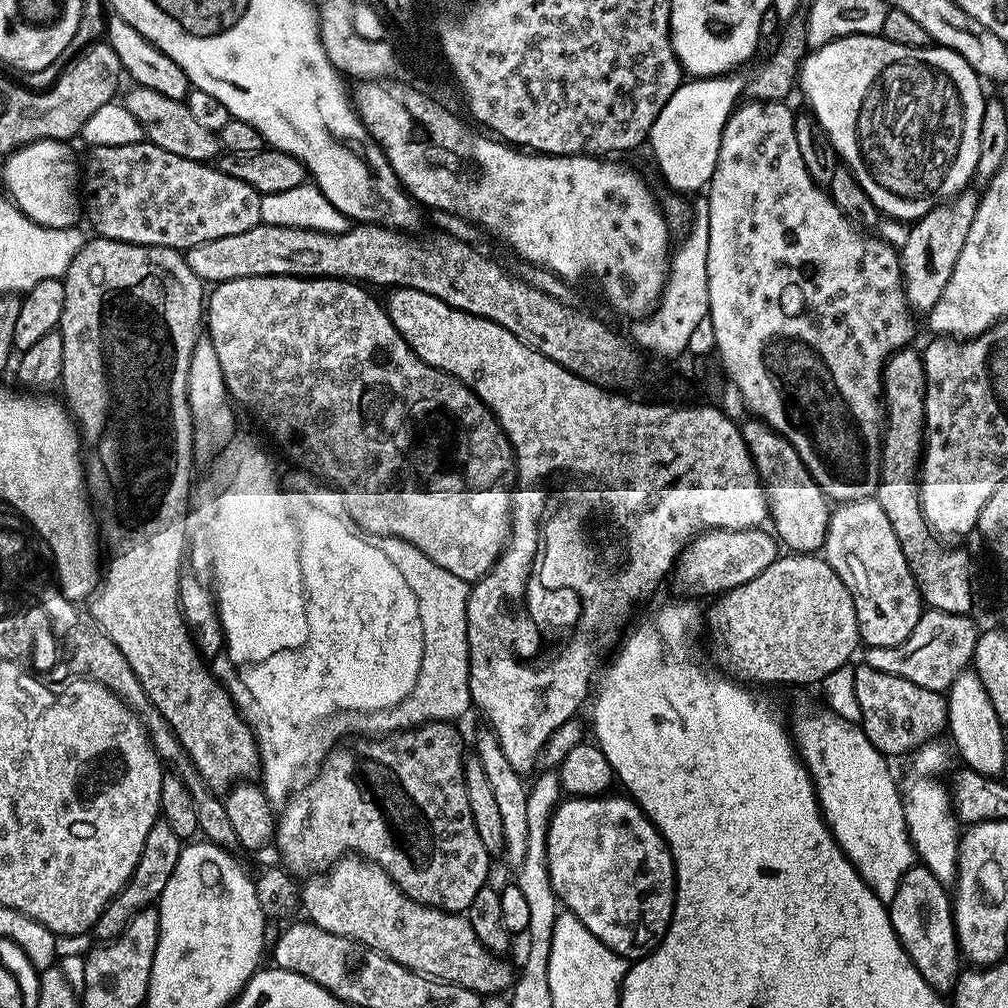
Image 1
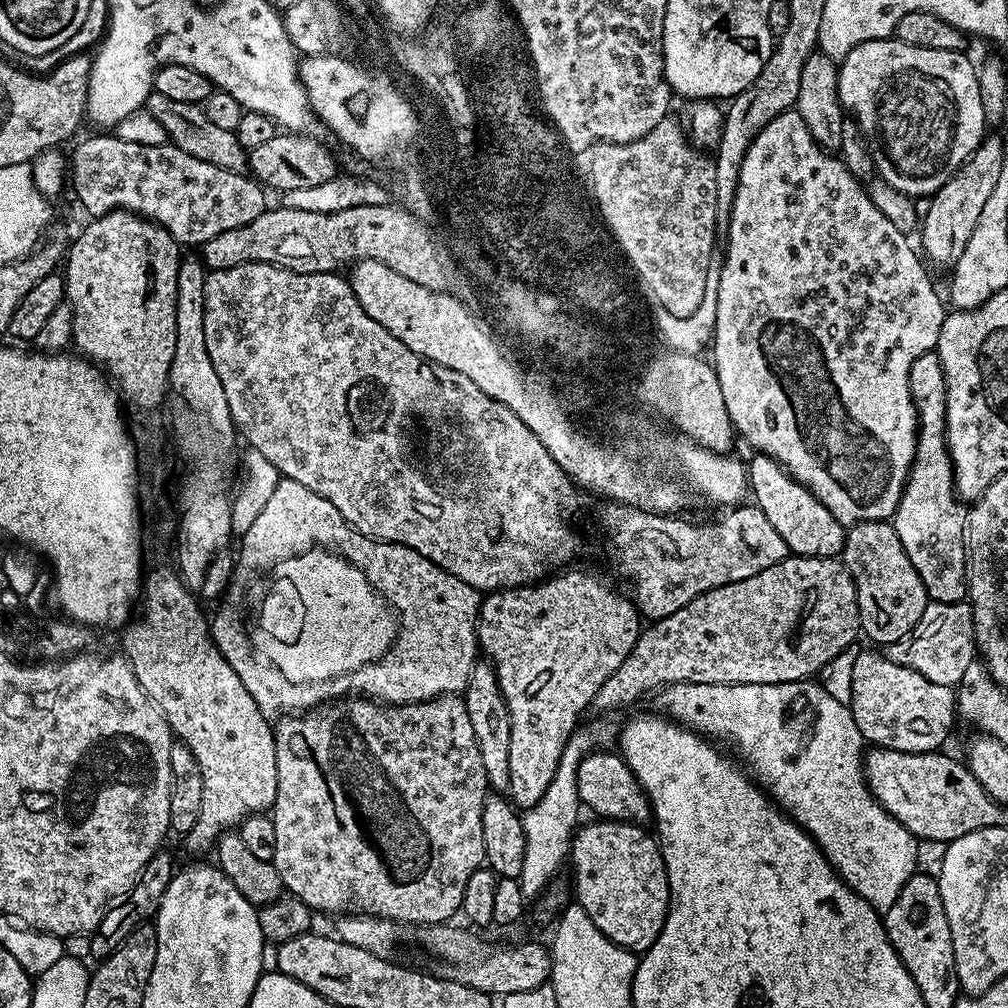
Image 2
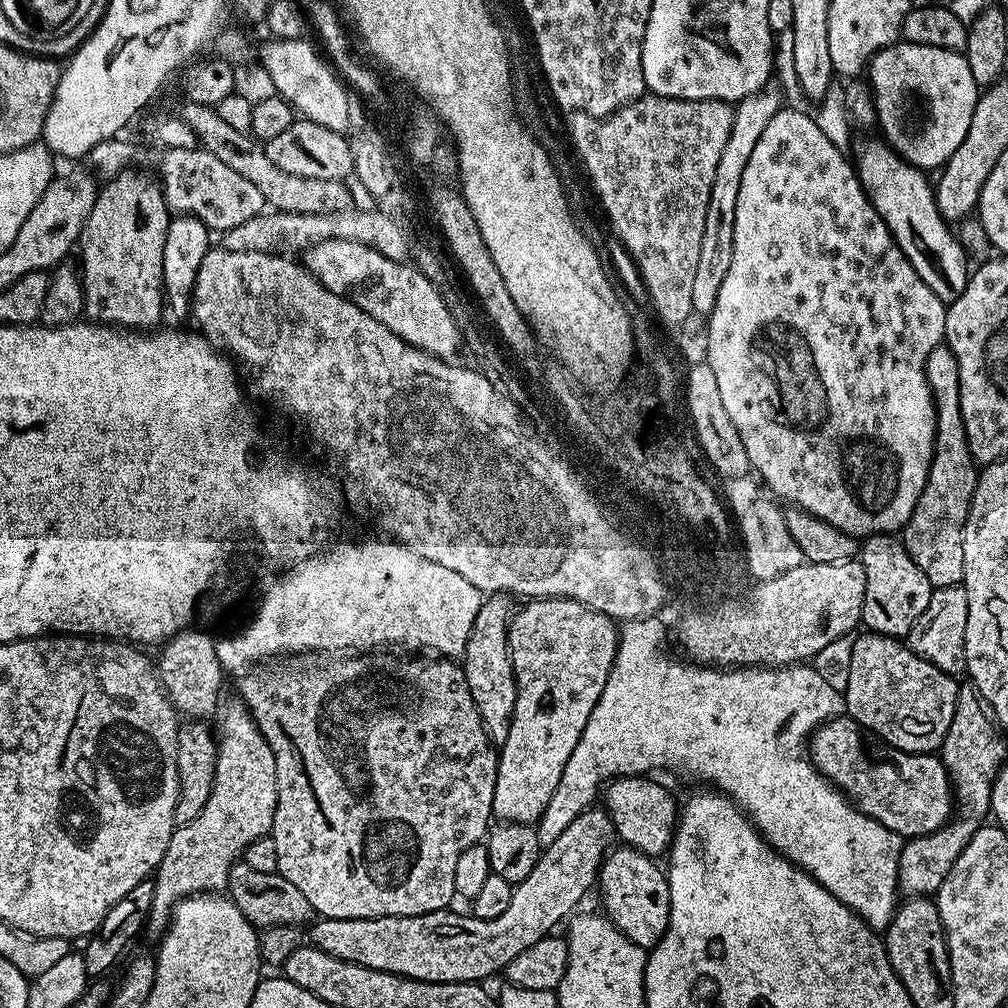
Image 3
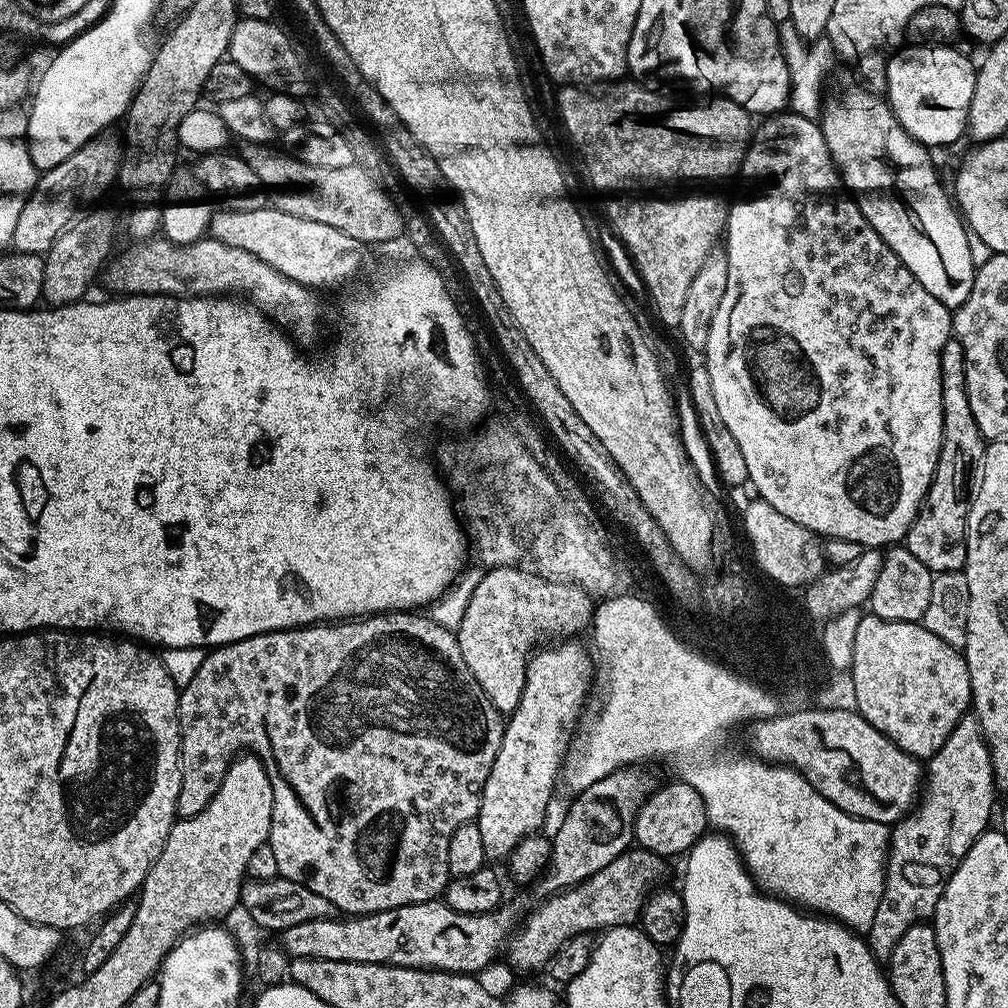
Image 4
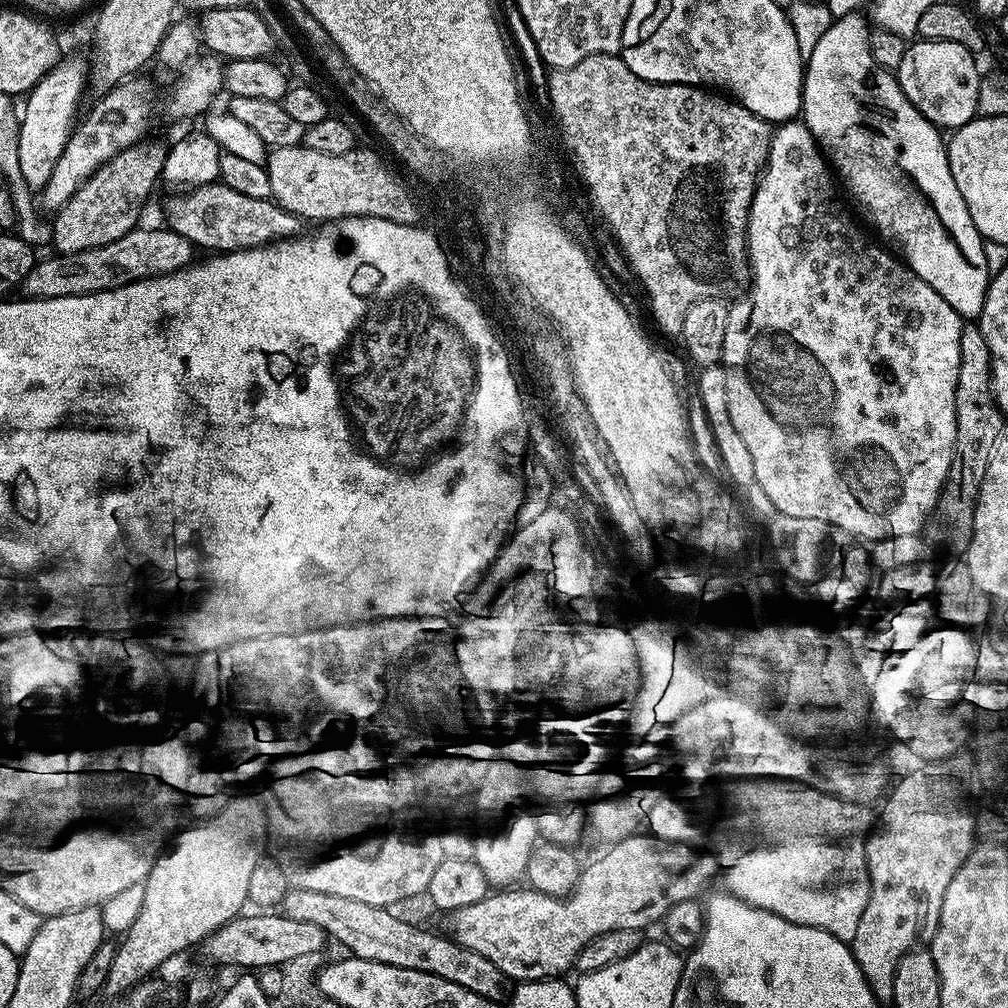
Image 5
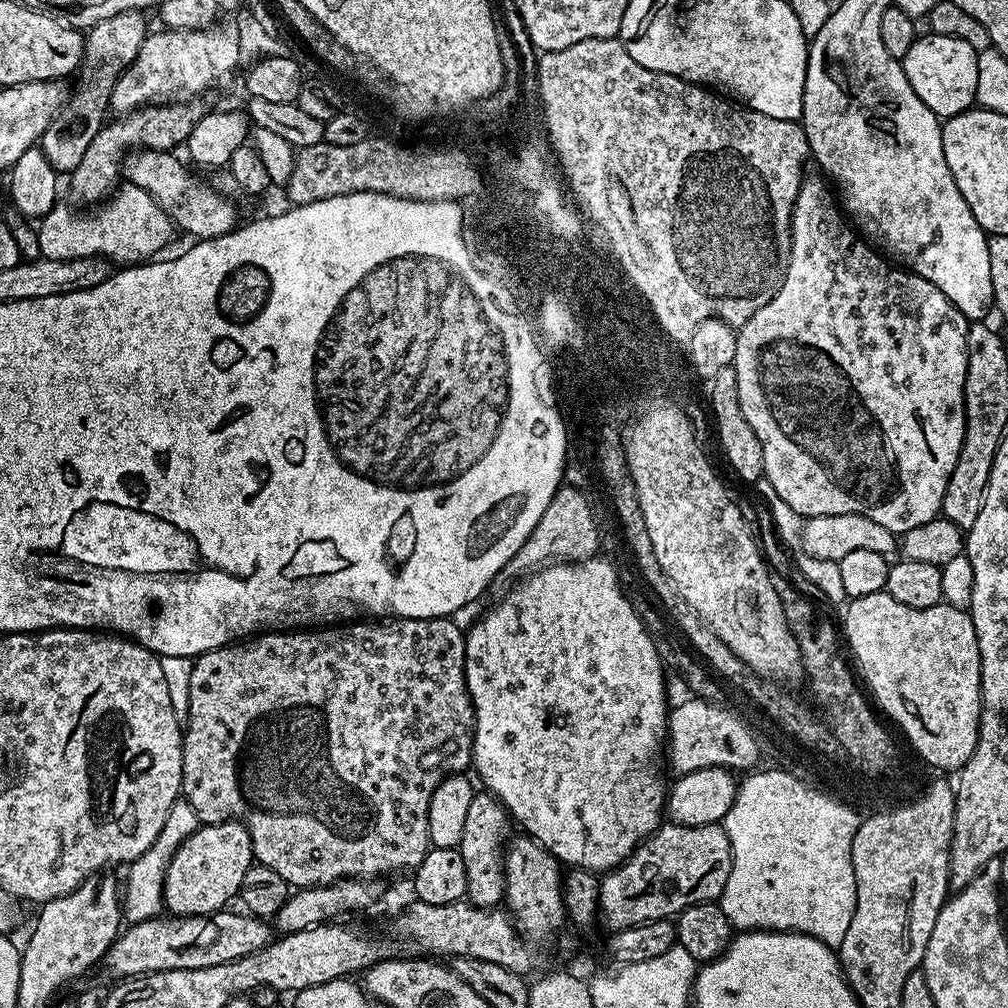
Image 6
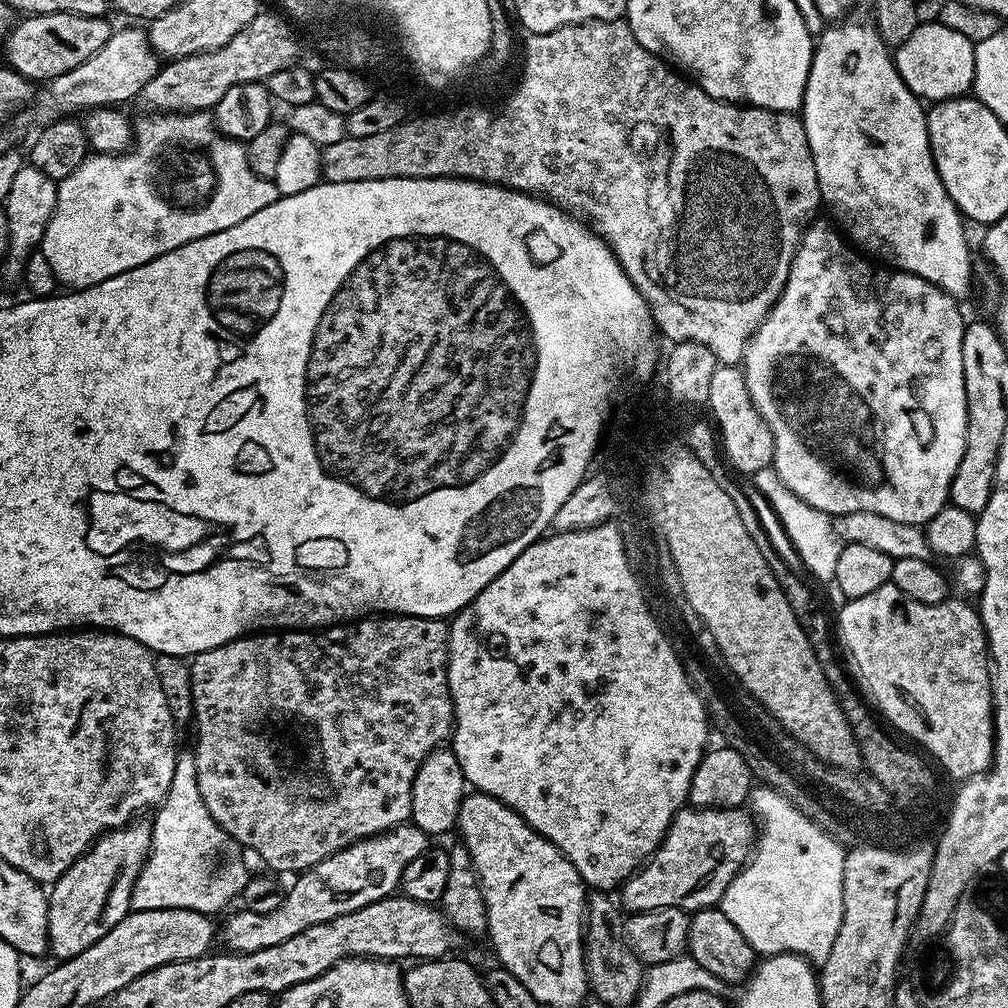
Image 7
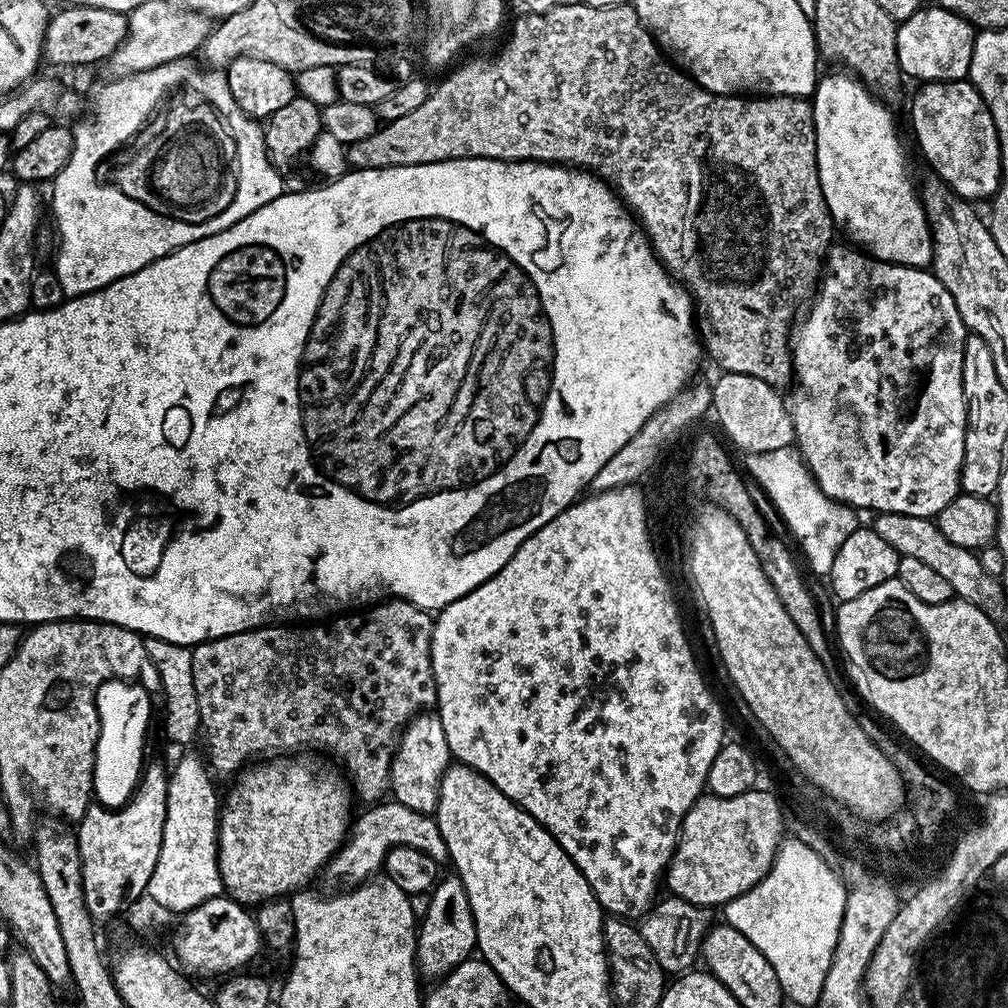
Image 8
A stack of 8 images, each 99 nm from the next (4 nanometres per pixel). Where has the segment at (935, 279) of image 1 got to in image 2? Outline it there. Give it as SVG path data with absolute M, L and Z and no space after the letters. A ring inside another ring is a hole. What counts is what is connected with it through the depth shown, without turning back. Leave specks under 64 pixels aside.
M985 135L968 161L927 201L928 213L923 213L918 228L919 247L922 252L924 247L923 255L928 255L934 263L955 265L962 250L966 250L966 242L970 242L970 234L974 234L974 226L978 226L978 214L982 214L986 201L998 183L998 173L1002 171L1003 145L999 135Z

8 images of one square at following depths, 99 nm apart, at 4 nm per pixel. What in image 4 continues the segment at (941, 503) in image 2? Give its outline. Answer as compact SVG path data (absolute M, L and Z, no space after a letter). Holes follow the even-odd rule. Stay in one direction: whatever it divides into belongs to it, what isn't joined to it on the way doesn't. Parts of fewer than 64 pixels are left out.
M949 358L941 359L940 368L944 373L942 374L942 394L944 395L944 437L942 438L942 442L940 443L940 457L938 458L938 466L936 467L936 473L934 474L934 478L932 479L932 484L928 488L928 494L924 497L924 503L920 505L920 512L916 516L916 521L912 523L911 526L908 527L908 535L906 537L906 547L910 550L910 554L914 554L914 558L918 558L918 562L922 562L922 566L926 566L933 574L938 572L958 572L963 569L964 563L966 562L966 550L968 549L968 505L970 503L970 484L968 488L968 471L975 469L981 462L984 461L984 450L986 447L986 441L984 436L978 430L978 422L974 422L974 414L970 414L970 402L968 401L968 395L964 393L964 365L961 363L959 359L956 360L948 360Z

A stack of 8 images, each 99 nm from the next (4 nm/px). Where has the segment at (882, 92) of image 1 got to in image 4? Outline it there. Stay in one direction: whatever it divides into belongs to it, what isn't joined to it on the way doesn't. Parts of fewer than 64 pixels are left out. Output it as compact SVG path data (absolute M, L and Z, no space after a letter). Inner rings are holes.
M904 46L895 53L896 57L893 55L888 61L887 104L905 132L932 150L954 143L960 135L965 135L968 127L968 107L970 98L974 98L976 68L960 50L956 46Z

